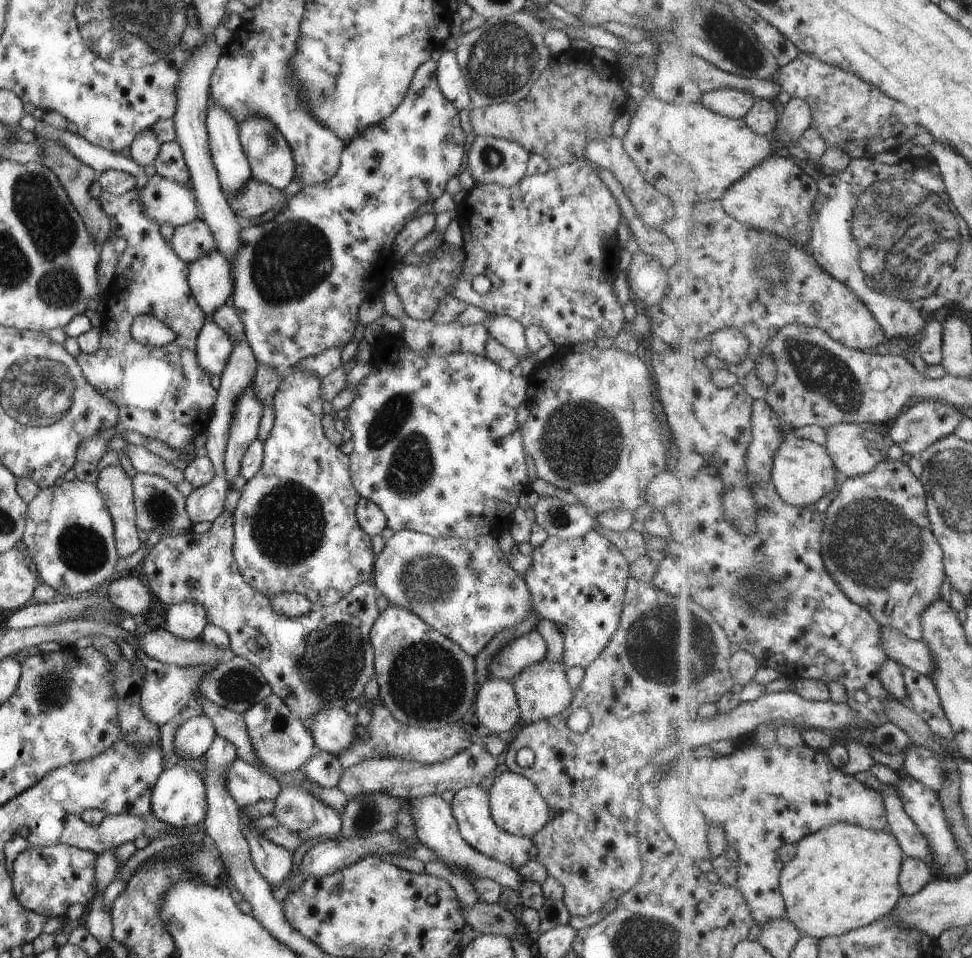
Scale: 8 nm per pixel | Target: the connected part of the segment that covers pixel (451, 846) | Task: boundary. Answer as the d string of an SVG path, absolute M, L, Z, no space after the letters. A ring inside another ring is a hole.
M440 795L415 797L409 802L411 804L412 816L414 817L414 836L420 843L427 845L436 854L439 862L447 864L449 868L455 867L471 883L475 879L490 878L497 882L502 889L511 888L511 890L519 892L523 879L517 874L517 871L509 865L504 865L502 862L489 858L478 850L471 848L459 834L450 804L443 801Z

